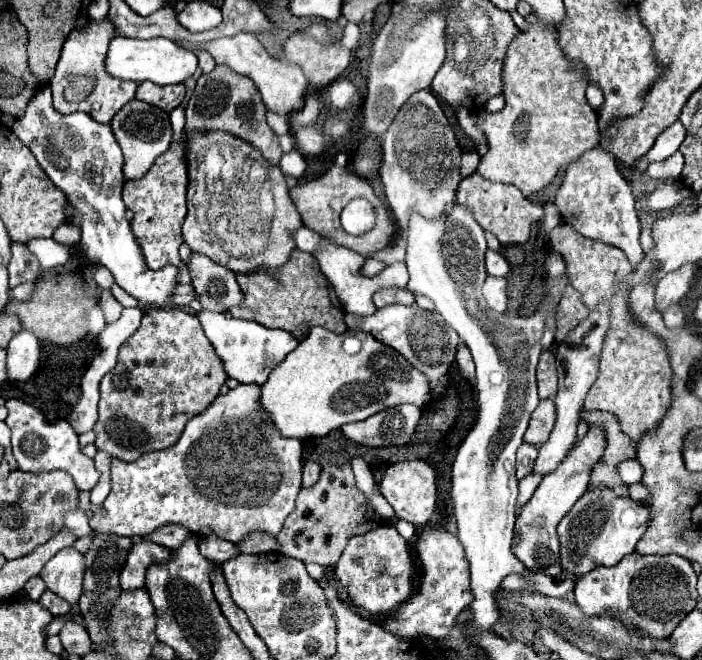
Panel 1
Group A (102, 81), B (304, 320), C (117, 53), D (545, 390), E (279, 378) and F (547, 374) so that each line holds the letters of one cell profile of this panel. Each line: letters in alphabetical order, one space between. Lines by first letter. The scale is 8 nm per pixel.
A
B
C
D F
E

